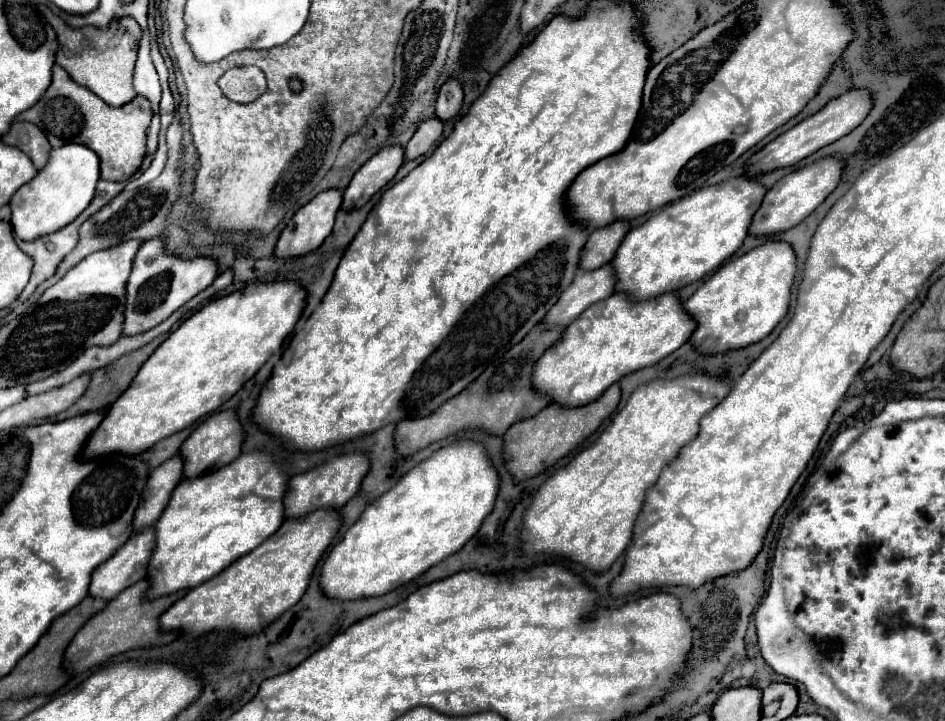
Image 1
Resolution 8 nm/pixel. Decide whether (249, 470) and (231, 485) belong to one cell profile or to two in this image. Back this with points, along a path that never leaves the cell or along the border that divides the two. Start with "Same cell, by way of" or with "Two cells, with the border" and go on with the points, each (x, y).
Same cell, by way of (246, 483)

